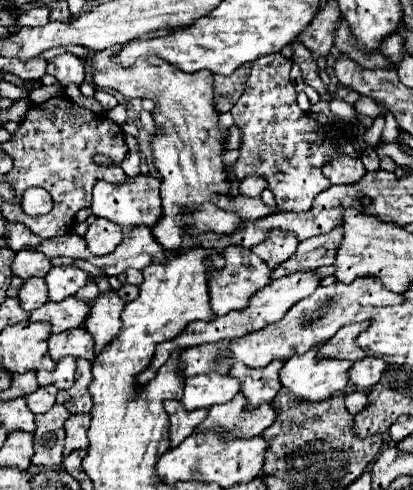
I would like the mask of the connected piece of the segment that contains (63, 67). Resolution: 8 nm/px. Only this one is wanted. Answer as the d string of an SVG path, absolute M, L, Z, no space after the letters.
M61 54L61 56L51 58L47 62L46 73L57 78L59 84L63 84L63 86L67 86L67 84L81 86L81 82L85 80L83 60L73 54Z

